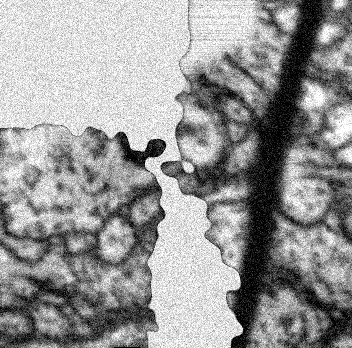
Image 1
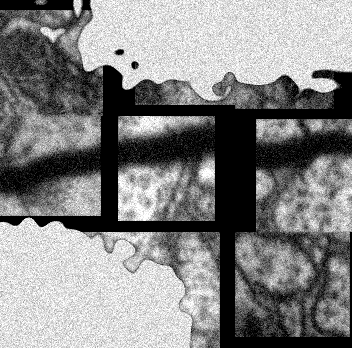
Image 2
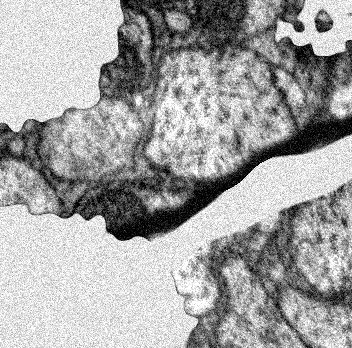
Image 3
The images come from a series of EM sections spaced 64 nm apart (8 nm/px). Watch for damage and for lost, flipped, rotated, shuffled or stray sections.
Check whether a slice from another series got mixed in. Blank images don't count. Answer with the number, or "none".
1

